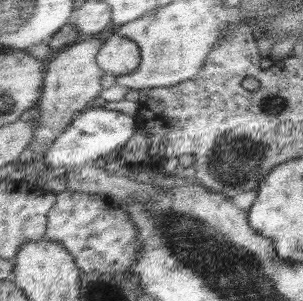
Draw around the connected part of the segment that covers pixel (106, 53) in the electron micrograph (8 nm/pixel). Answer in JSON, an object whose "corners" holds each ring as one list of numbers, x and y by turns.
{"corners":[[114,33,103,42,96,60,104,73,111,72,115,77,127,75,141,63,140,49,133,40]]}

